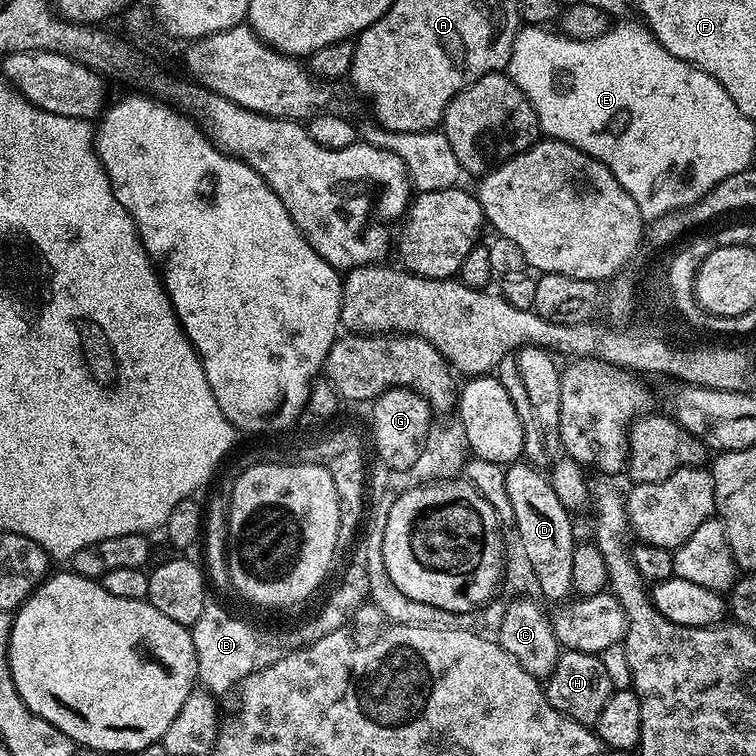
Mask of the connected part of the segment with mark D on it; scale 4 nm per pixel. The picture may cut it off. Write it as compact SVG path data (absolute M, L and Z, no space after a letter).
M517 461L506 469L506 494L509 495L513 527L520 534L527 557L532 566L535 585L540 588L543 599L550 599L561 603L565 601L572 592L571 559L576 541L572 536L572 516L563 504L552 486L551 479L539 468L525 461Z

